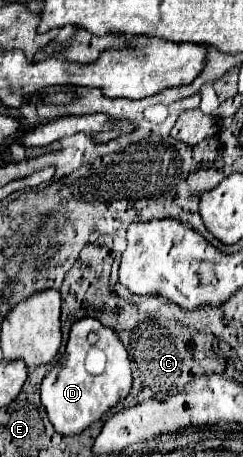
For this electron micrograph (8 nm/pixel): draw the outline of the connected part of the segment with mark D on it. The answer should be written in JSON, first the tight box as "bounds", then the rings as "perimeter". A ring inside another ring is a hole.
{"bounds":[41,318,131,436],"perimeter":[[[81,318],[71,328],[63,360],[41,382],[41,402],[53,428],[61,436],[77,436],[85,428],[97,424],[113,406],[127,398],[131,380],[131,360],[117,334],[95,318]],[[93,346],[103,350],[107,356],[105,372],[99,376],[93,376],[85,370],[85,356]]]}

